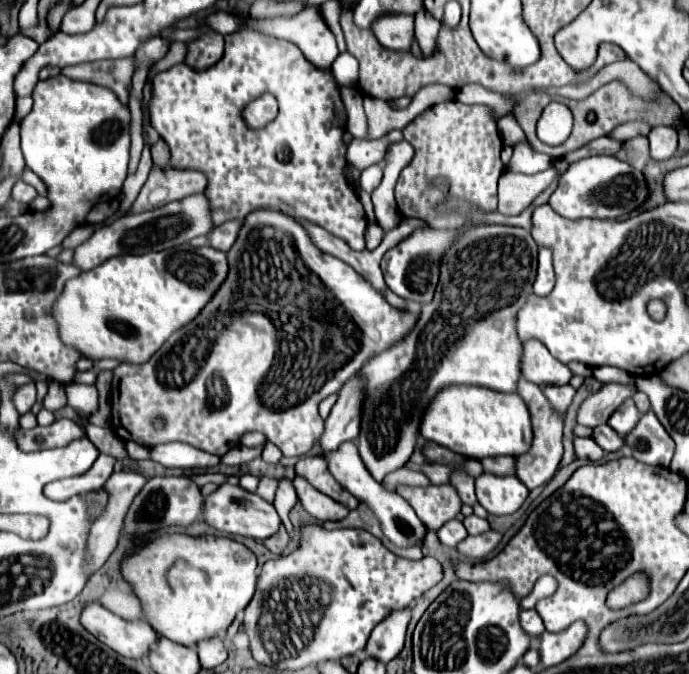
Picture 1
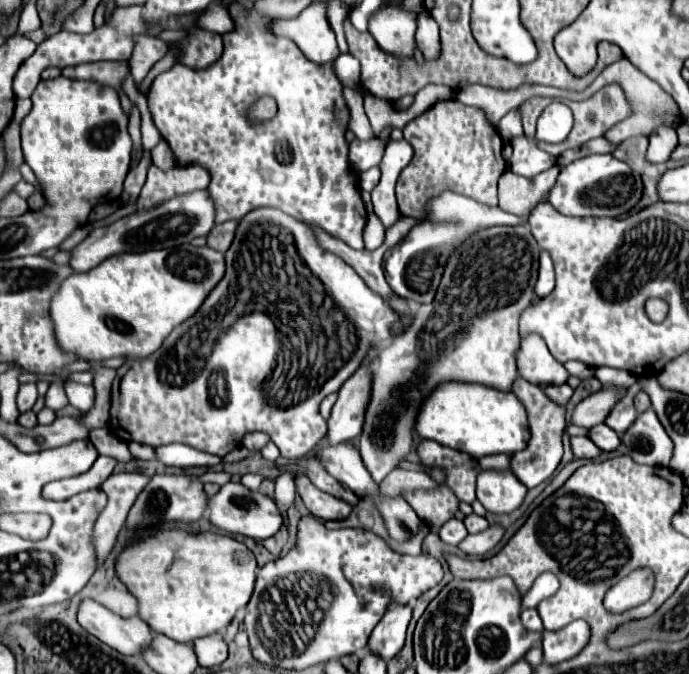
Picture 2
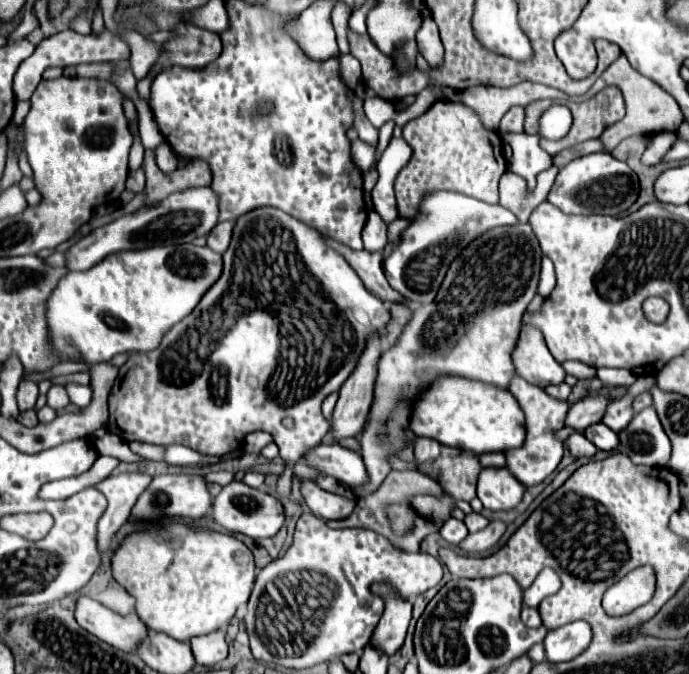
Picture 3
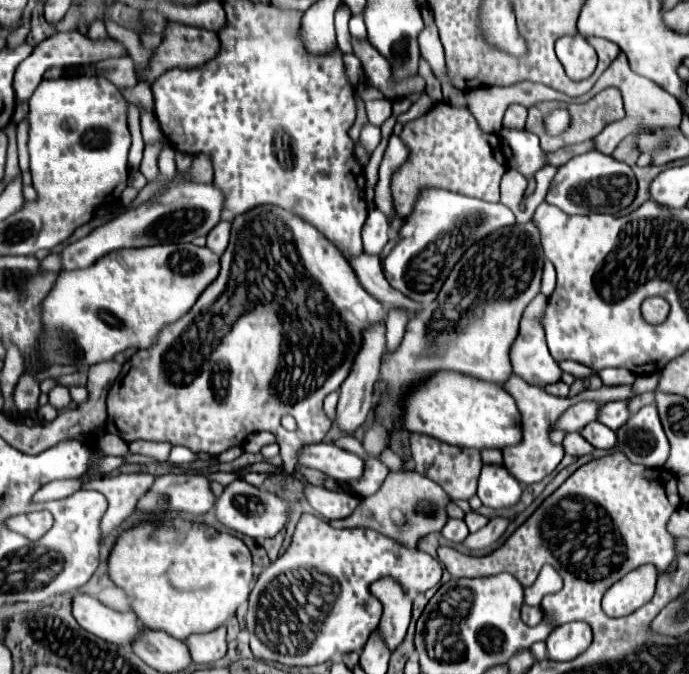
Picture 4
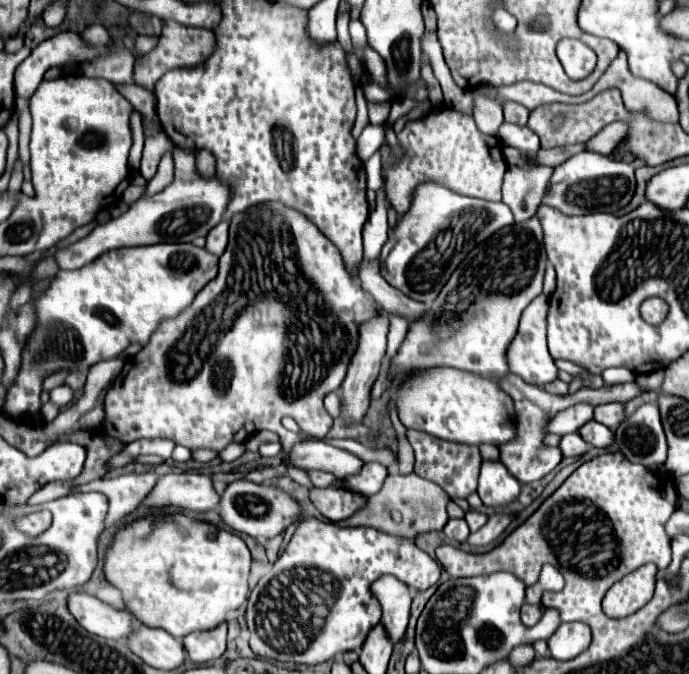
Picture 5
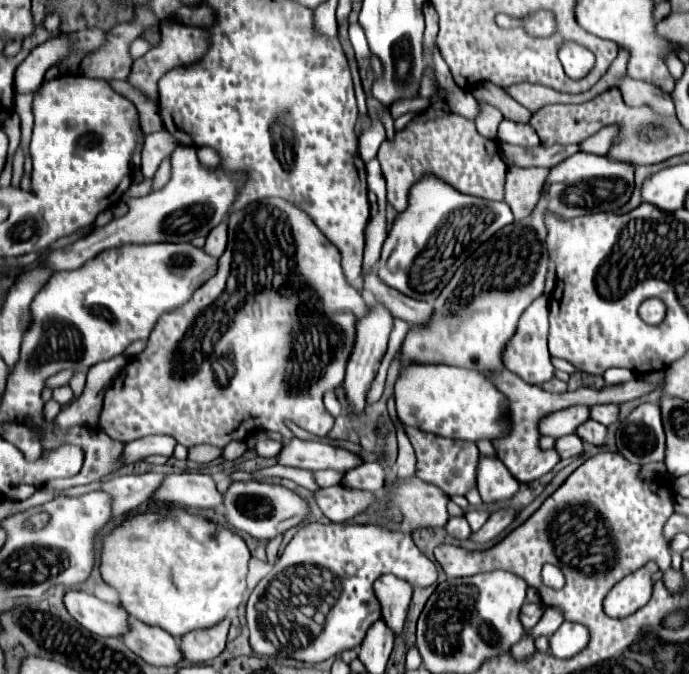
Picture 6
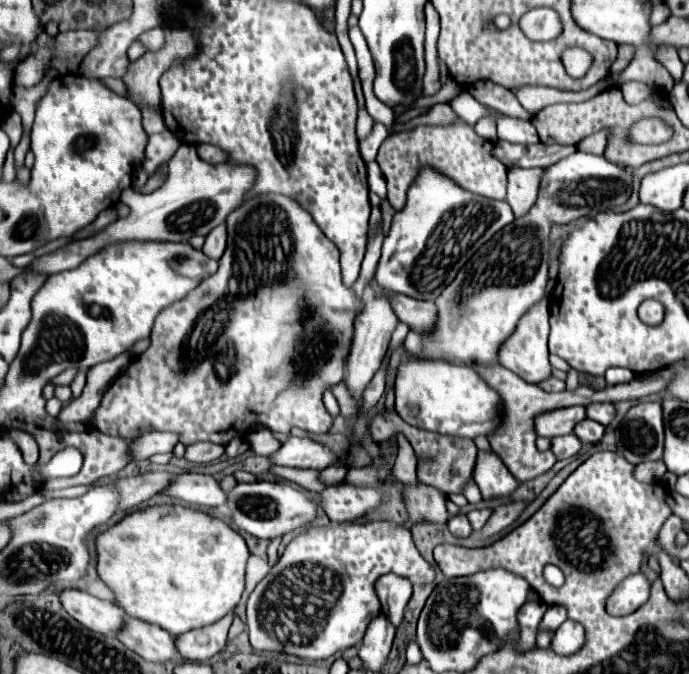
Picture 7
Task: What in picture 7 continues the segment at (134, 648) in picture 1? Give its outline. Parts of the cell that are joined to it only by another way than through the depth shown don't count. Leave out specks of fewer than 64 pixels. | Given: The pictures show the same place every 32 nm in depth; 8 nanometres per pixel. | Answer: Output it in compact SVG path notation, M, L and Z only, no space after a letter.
M64 588L60 592L60 602L74 620L102 634L114 634L116 630L120 630L126 616L124 610L114 602L100 600L76 588Z

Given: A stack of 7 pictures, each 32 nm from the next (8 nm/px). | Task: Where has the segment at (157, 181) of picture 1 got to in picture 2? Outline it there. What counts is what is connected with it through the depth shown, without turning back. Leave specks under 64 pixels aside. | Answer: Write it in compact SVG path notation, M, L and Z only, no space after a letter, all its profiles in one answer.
M150 164L146 184L140 192L138 208L152 208L172 196L200 190L206 186L208 186L208 170L200 168L198 164L190 168L176 166L174 170L168 170L168 172Z

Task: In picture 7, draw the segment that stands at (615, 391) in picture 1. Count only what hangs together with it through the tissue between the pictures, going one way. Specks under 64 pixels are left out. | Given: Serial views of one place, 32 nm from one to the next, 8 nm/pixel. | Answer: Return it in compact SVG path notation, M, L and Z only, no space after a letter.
M572 406L572 408L556 408L552 412L542 412L536 416L536 434L554 438L562 434L570 434L574 426L584 420L584 406Z

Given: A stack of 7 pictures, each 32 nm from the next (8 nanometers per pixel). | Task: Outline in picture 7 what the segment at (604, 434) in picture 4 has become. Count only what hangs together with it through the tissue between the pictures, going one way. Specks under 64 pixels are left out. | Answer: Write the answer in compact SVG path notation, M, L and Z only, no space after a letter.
M584 418L580 424L576 424L574 434L576 434L582 442L592 442L592 444L596 444L596 442L600 442L602 436L604 436L604 426L598 424L598 422L592 422L592 420L588 420L588 418Z

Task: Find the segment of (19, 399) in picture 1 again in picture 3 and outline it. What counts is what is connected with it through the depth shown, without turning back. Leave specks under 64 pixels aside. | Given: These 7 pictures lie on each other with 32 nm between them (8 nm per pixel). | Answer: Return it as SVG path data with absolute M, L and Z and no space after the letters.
M22 380L18 386L18 392L16 392L16 400L18 400L20 412L32 410L38 400L38 384L32 380Z

